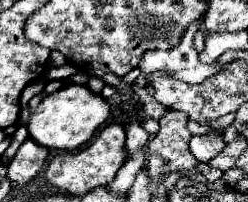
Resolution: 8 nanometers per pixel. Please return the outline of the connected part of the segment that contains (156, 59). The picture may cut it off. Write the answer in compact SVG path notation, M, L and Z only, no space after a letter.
M203 19L192 22L183 35L183 41L175 49L167 51L155 51L155 53L145 53L141 61L141 71L151 75L153 71L165 71L173 73L177 79L185 83L203 83L209 75L214 75L225 65L218 61L212 63L203 63L199 61L199 51L193 47L191 36L200 29Z

